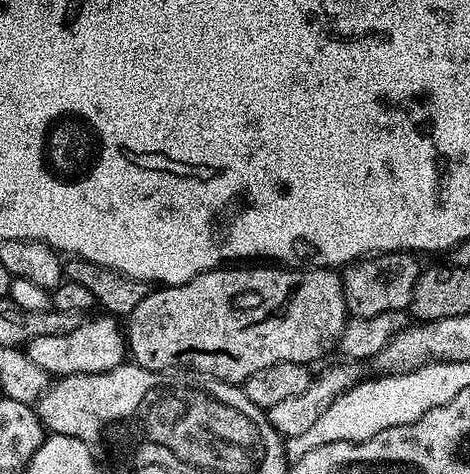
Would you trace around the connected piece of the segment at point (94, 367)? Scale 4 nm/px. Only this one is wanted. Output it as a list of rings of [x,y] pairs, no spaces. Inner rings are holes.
[[[115,317],[103,319],[88,318],[73,333],[57,333],[53,337],[37,337],[26,344],[25,350],[29,361],[41,365],[45,373],[52,377],[64,375],[92,375],[105,373],[114,367],[122,367],[129,355],[124,328]]]

